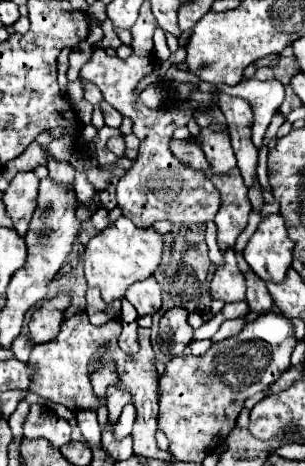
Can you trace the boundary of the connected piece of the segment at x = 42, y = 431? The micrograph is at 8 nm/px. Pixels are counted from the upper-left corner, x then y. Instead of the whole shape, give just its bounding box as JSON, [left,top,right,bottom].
[25,405,71,449]

